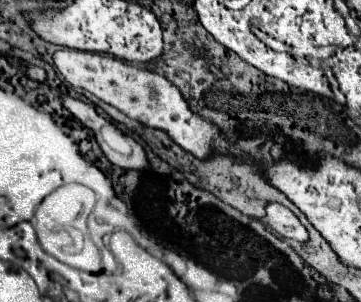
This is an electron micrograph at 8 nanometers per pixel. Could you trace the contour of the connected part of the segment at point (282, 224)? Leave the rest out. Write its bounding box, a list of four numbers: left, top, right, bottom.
[266,202,308,242]

